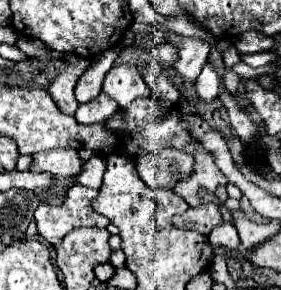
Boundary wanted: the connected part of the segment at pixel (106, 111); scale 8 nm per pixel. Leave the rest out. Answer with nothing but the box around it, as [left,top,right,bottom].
[74,93,120,125]

